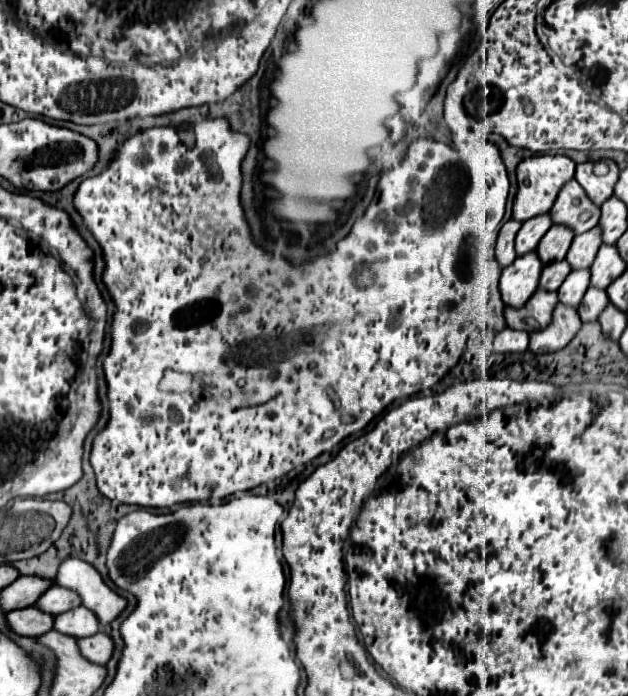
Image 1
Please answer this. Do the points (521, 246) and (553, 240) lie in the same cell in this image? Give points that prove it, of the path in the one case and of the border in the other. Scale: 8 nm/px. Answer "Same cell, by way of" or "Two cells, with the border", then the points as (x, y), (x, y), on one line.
Two cells, with the border (536, 251), (537, 246), (541, 241), (541, 238), (545, 236), (547, 230), (549, 230), (549, 228), (551, 228), (551, 226), (554, 223)

